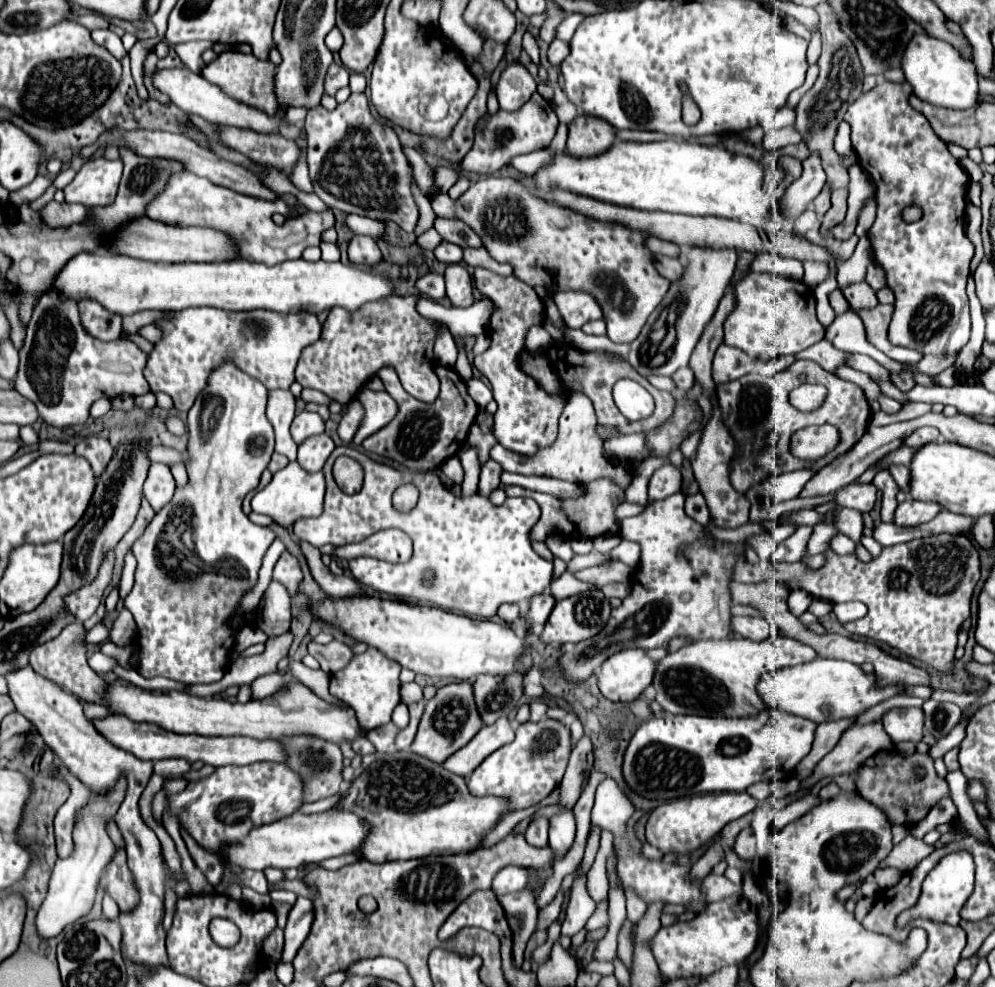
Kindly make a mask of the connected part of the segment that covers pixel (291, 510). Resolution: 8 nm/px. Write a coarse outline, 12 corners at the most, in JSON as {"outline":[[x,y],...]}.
{"outline":[[297,461],[251,499],[287,527],[323,511],[323,471]]}

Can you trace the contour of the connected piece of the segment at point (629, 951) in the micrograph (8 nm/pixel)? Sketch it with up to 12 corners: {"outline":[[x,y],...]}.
{"outline":[[631,923],[619,931],[619,959],[631,971],[633,945],[629,941]]}

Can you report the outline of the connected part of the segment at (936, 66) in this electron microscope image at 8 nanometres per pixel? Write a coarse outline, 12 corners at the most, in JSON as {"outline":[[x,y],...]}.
{"outline":[[917,33],[901,65],[913,93],[947,109],[977,103],[975,65]]}

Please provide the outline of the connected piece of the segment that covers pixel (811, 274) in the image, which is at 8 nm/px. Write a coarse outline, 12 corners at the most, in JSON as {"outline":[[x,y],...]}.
{"outline":[[805,261],[803,283],[823,283],[831,275],[823,263]]}

